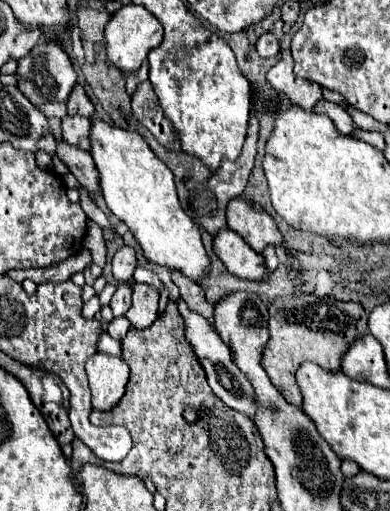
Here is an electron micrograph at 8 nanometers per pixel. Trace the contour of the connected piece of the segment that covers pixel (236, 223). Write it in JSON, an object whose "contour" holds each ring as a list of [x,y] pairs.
{"contour":[[[233,198],[227,206],[227,226],[235,230],[255,252],[265,246],[283,246],[283,236],[275,220],[265,210],[253,210],[243,198]]]}

